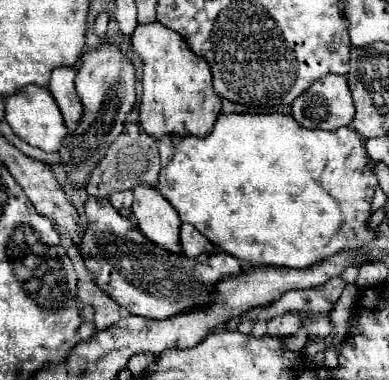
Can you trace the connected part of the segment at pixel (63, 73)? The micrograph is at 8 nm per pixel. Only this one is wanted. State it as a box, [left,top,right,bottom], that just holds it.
[49,68,83,132]

